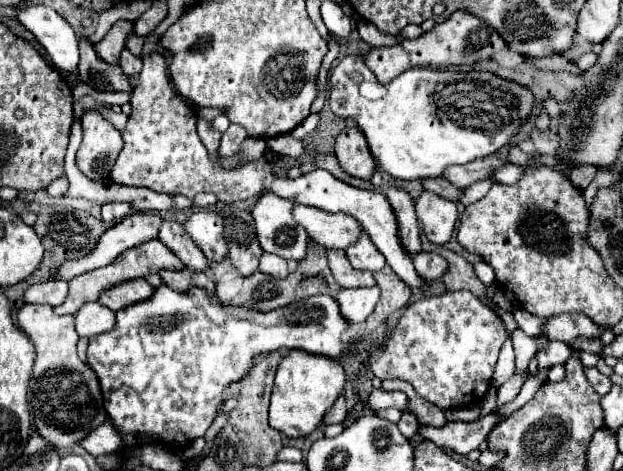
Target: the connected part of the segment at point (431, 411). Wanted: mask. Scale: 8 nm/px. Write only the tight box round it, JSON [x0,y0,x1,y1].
[409,390,447,428]

